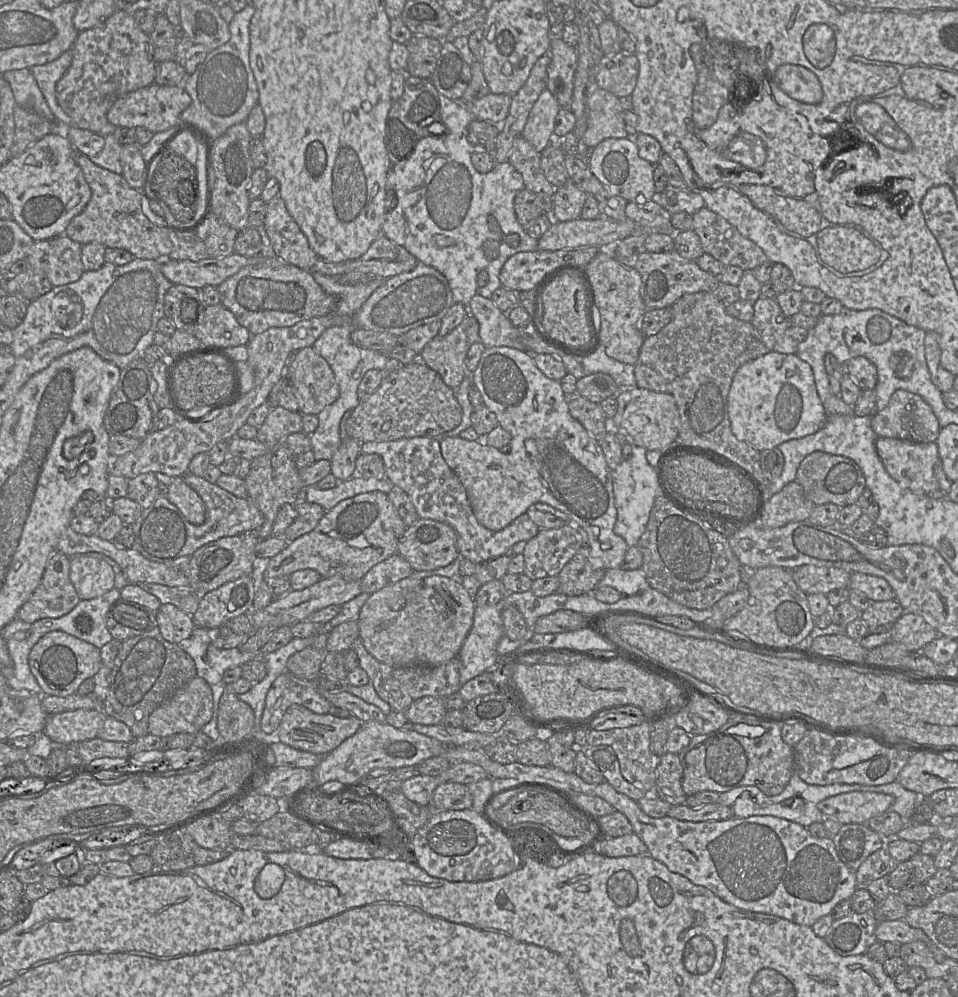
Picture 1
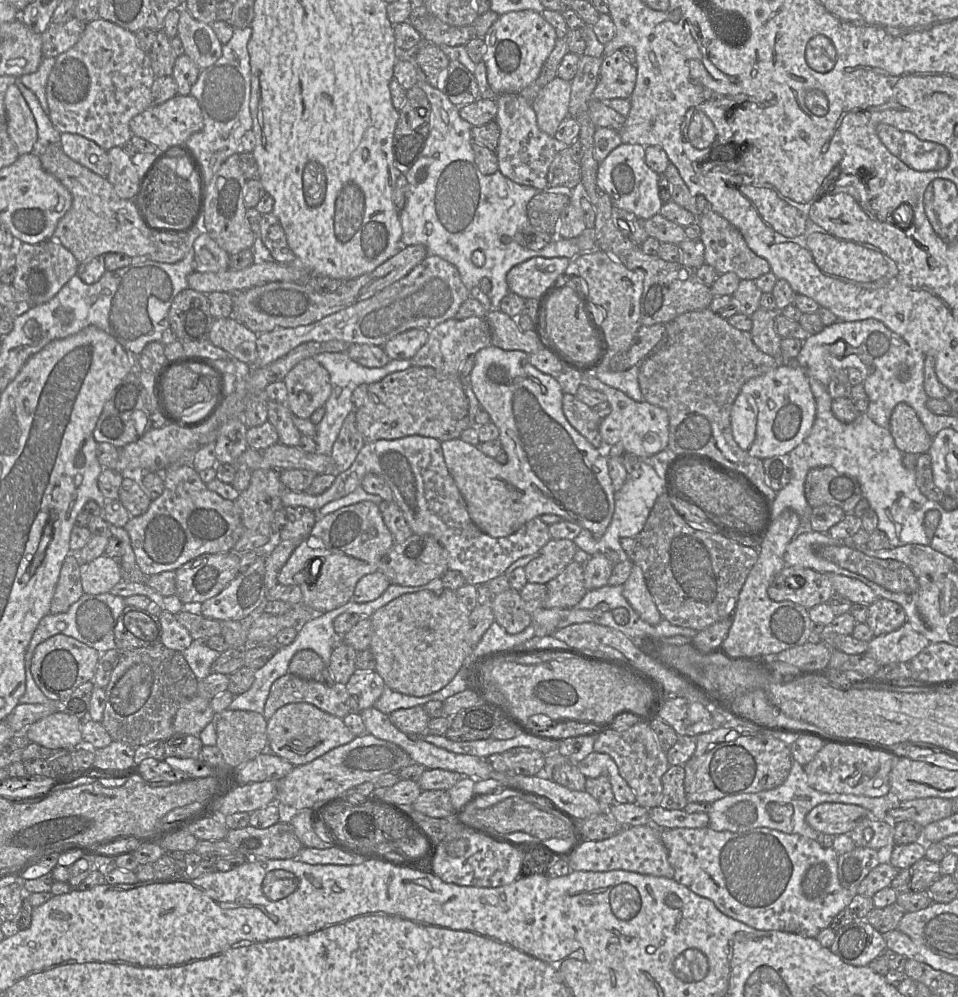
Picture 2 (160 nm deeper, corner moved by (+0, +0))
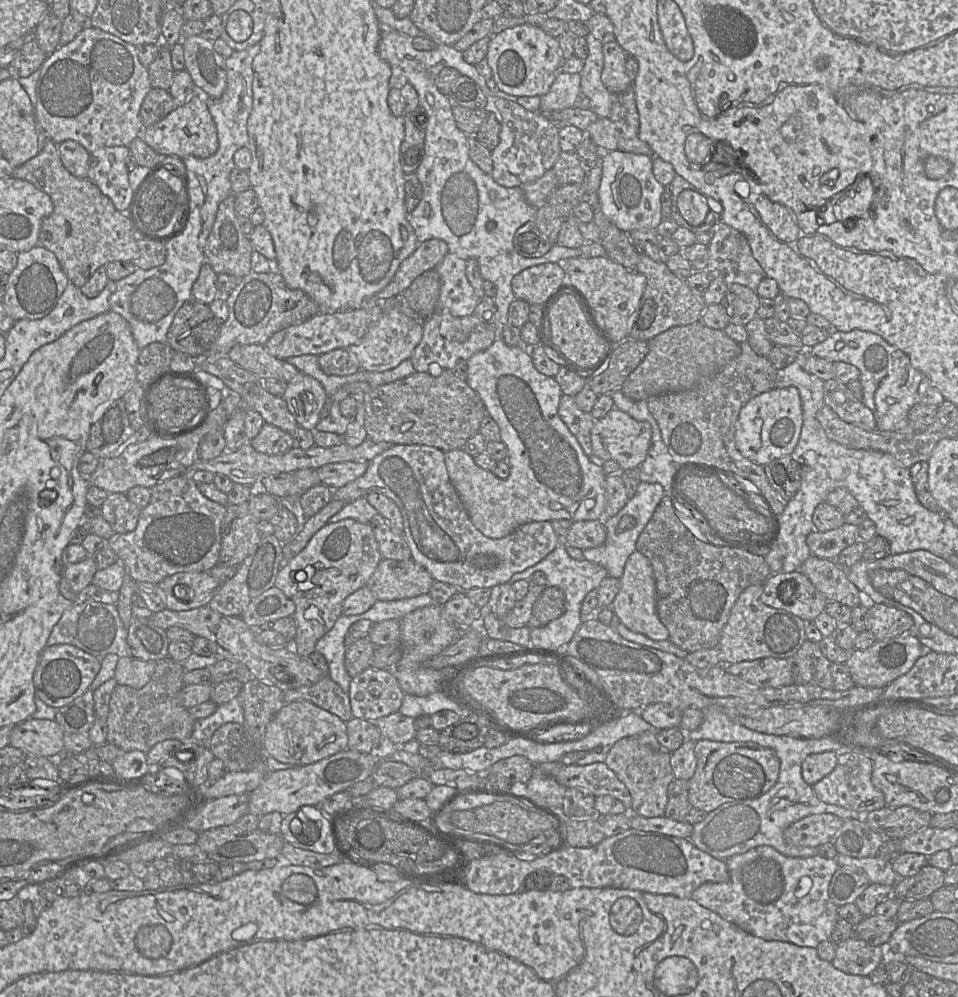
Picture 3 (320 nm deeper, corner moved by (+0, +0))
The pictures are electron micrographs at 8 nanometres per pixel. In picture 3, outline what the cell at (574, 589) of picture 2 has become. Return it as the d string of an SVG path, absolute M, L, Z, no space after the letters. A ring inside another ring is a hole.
M555 586L544 587L533 605L532 615L527 624L530 629L547 625L566 611L566 596Z

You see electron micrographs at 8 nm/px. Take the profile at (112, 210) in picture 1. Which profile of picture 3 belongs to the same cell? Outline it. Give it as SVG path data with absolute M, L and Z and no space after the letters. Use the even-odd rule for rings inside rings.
M52 139L44 140L39 153L15 168L11 176L32 183L52 199L54 209L41 223L38 245L56 255L69 282L78 288L85 285L99 267L113 261L133 262L138 258L138 234L134 231L127 212L117 210L111 199L104 195L91 180L72 175L62 164L58 145Z

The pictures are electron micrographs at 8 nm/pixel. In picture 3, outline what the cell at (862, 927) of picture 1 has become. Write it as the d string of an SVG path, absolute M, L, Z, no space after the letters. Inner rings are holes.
M852 936L848 940L836 946L835 957L832 964L835 968L847 974L869 976L878 966L885 963L885 948L872 946L857 936Z

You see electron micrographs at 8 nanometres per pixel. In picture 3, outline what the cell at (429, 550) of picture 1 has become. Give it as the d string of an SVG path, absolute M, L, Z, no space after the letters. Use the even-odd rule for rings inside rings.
M382 559L366 587L380 601L393 601L428 594L433 577L412 559Z

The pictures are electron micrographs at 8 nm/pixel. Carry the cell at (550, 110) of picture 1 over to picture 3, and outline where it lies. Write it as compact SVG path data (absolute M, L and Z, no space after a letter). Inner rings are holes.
M559 73L550 90L540 97L540 112L555 112L574 107L580 93L580 73Z

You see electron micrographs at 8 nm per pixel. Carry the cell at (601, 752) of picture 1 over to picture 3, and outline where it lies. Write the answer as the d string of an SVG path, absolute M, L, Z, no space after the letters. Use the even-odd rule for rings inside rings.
M604 762L588 765L563 766L555 780L565 788L576 788L593 796L610 795L621 801L630 811L632 797L627 787Z

